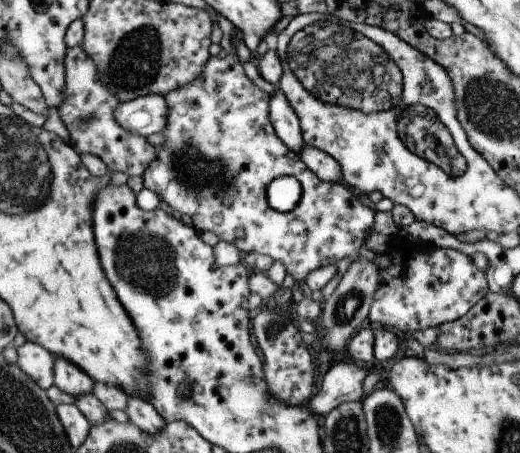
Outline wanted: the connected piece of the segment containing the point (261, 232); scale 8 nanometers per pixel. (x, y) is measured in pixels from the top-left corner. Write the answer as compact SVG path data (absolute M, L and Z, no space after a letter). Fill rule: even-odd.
M232 45L232 47L235 53L230 53L226 58L219 59L217 56L210 57L208 63L204 65L204 71L200 73L198 79L194 79L192 83L188 83L188 85L184 85L184 87L180 87L180 89L175 89L163 95L164 99L166 99L166 103L168 103L168 123L162 131L164 143L162 143L161 147L156 148L156 159L150 163L150 167L148 167L144 175L142 175L144 188L151 189L158 195L160 200L166 201L174 211L182 213L198 233L212 231L212 233L216 233L216 235L220 237L220 240L234 243L242 254L256 252L258 255L262 254L270 256L273 260L282 261L287 273L293 275L295 280L301 281L303 284L309 273L320 269L320 267L326 267L326 265L336 265L340 259L350 259L350 261L366 259L365 256L360 255L360 247L364 247L368 233L372 233L376 210L369 209L364 206L364 203L360 203L358 193L354 192L346 184L322 181L315 173L312 173L312 171L306 167L306 164L300 159L299 155L292 153L292 151L280 141L280 137L276 135L276 131L274 131L272 122L269 119L270 95L254 86L252 81L248 79L244 73L244 67L237 56L236 49L234 49L234 45ZM286 176L294 177L294 179L300 183L300 187L302 187L302 197L300 203L298 203L298 207L292 209L292 211L288 211L288 213L272 209L266 199L266 188L268 185L270 185L274 179ZM239 228L244 230L244 238L236 237L235 232Z

